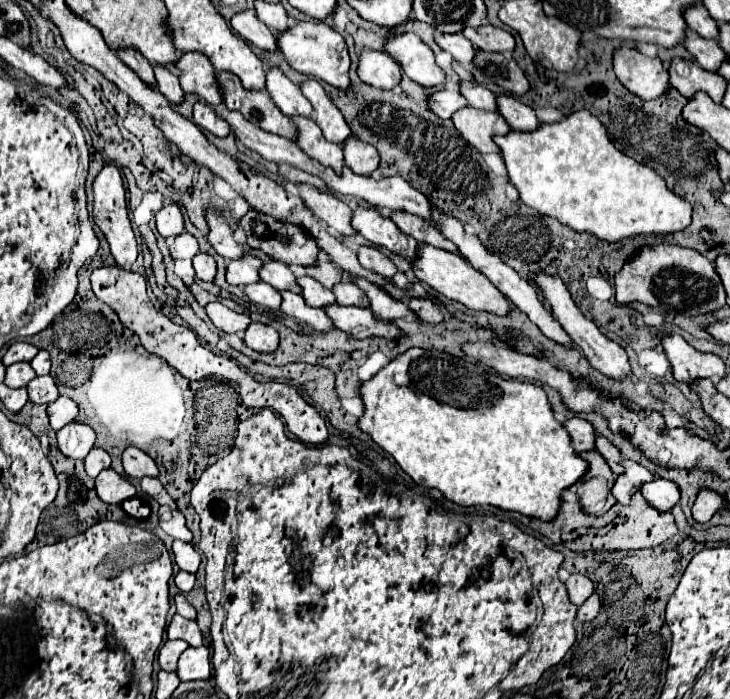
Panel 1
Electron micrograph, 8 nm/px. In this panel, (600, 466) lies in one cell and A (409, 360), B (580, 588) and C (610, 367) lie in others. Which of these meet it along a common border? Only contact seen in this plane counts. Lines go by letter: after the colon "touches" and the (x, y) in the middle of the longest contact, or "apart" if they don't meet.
A: touches (587, 465)
B: apart
C: apart

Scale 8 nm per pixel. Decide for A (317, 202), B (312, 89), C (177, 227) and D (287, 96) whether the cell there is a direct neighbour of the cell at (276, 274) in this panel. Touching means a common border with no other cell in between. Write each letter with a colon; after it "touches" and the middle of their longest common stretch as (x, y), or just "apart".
A: apart
B: apart
C: apart
D: apart

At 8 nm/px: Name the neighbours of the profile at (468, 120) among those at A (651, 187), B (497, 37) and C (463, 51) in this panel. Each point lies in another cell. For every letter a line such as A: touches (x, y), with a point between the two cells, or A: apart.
A: touches (495, 142)
B: apart
C: apart

